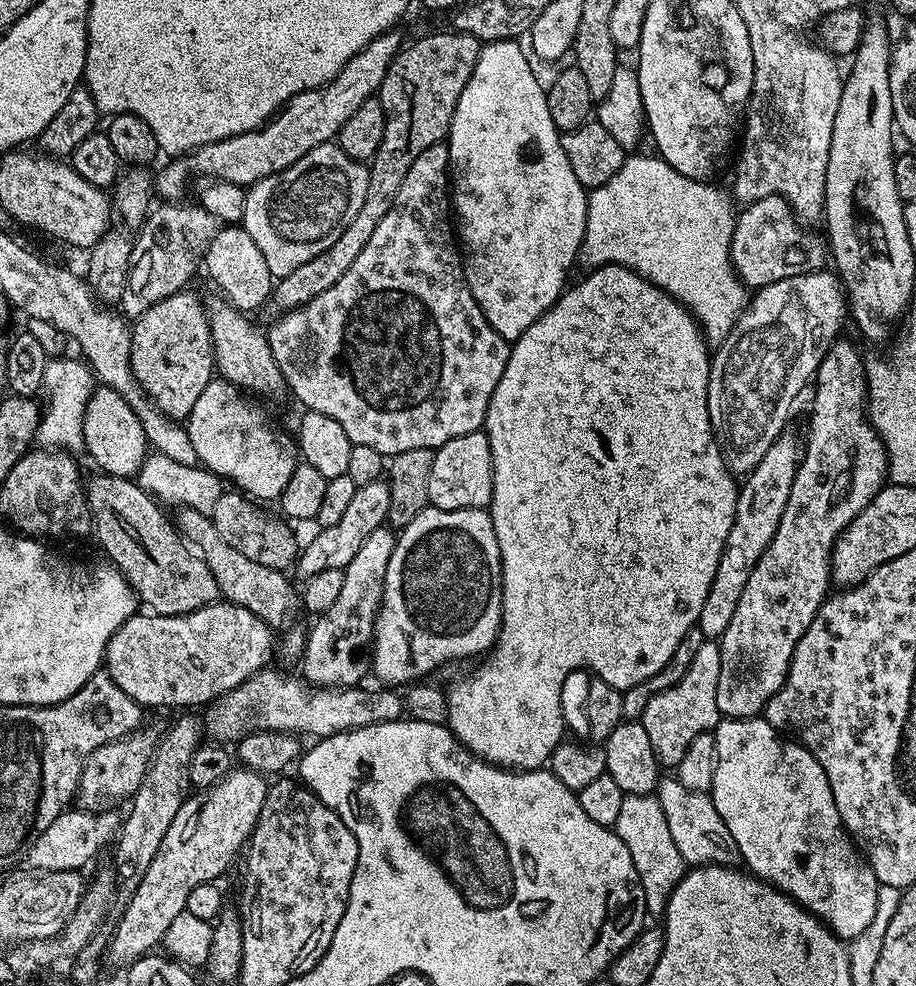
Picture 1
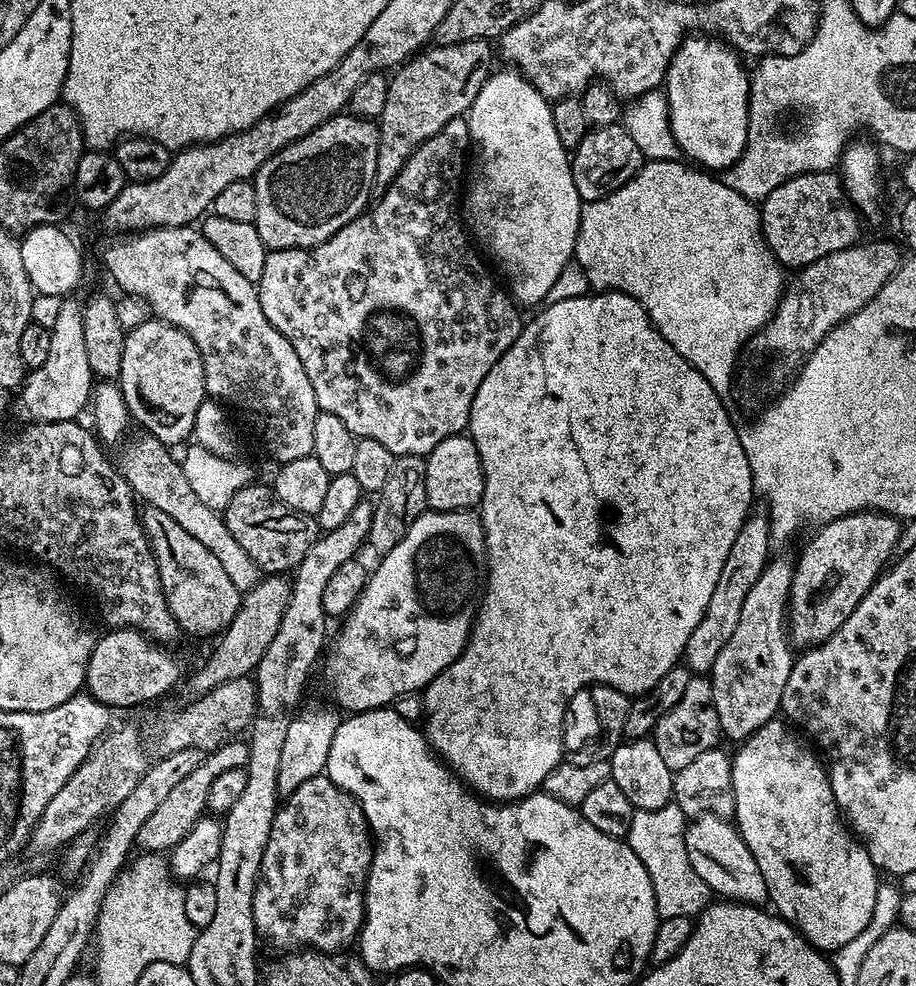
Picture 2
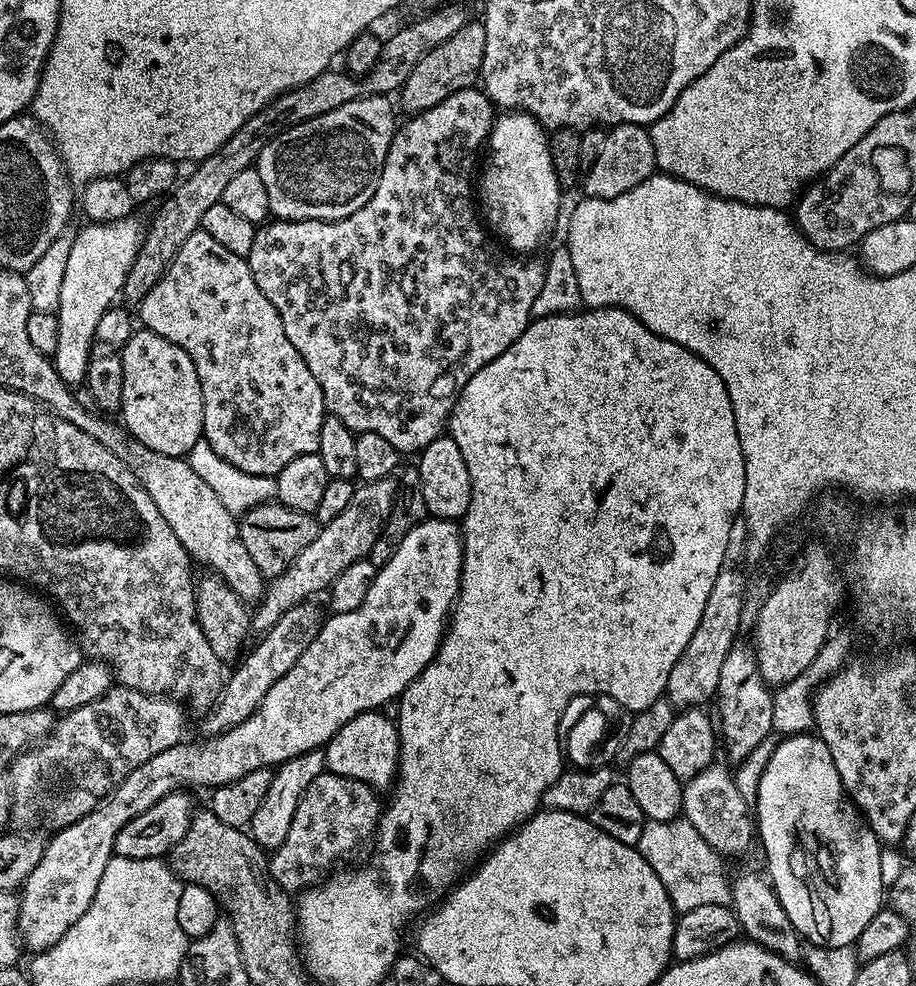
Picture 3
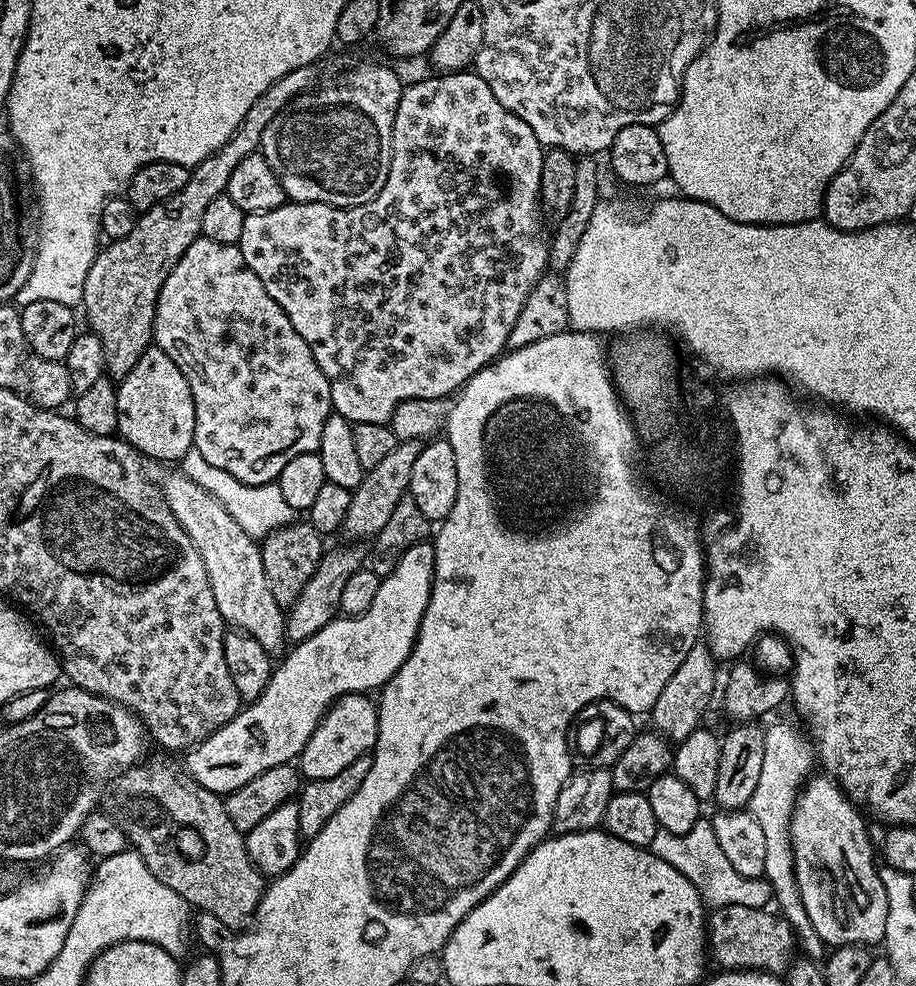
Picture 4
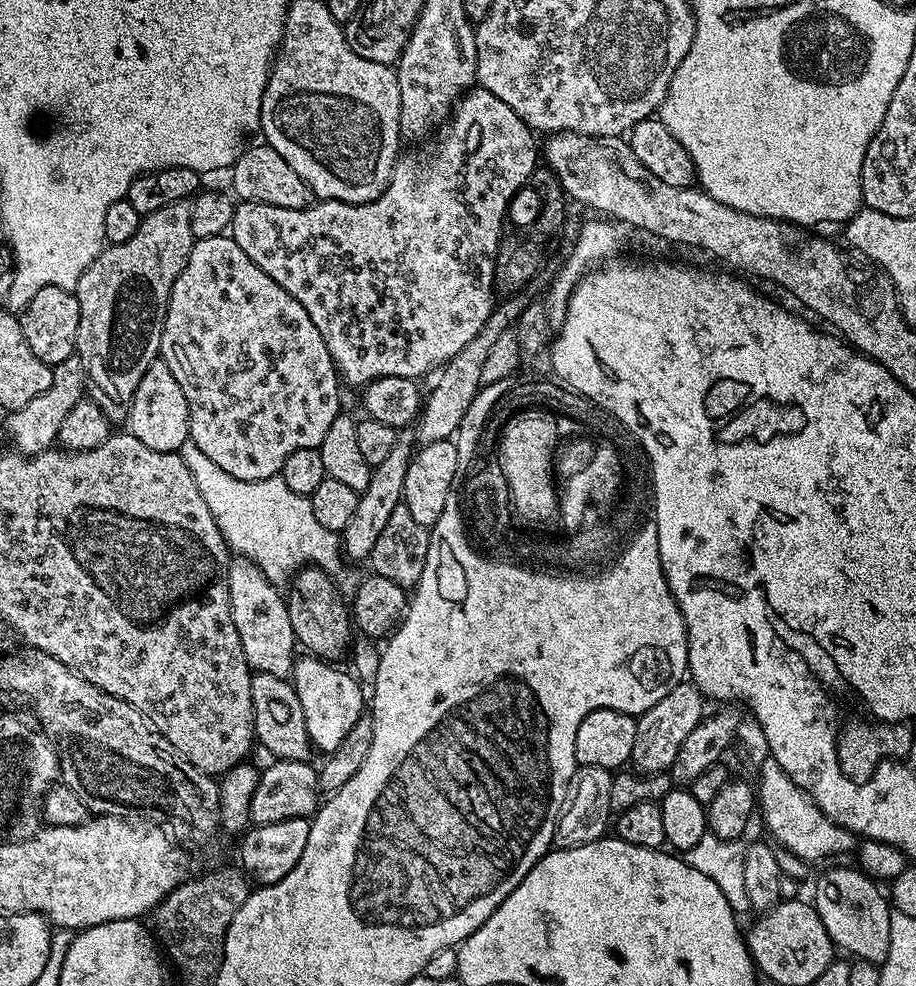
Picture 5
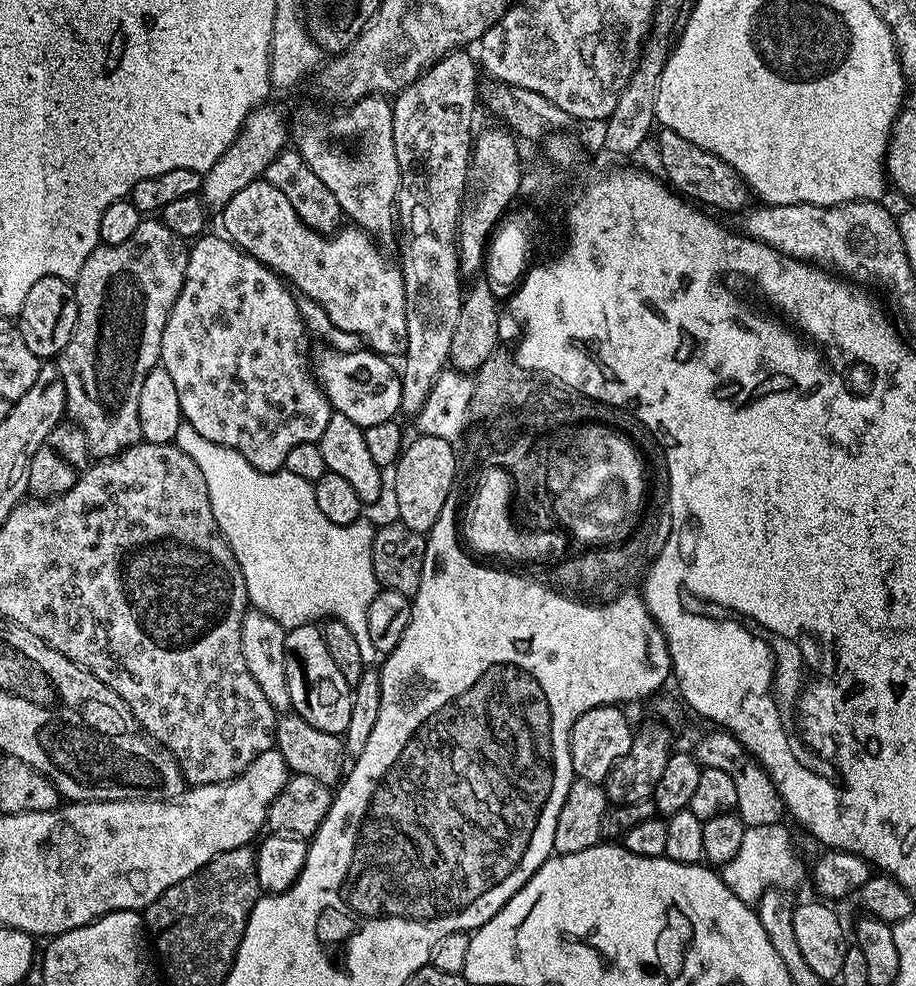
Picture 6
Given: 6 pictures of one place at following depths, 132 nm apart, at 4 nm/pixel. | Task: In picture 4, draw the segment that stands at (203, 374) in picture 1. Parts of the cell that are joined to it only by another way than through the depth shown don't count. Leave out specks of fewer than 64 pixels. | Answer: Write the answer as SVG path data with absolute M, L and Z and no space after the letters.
M150 346L119 381L116 397L118 398L116 432L119 439L125 440L128 445L135 448L141 457L183 461L185 454L194 447L194 394L190 394L190 382L186 382L186 374L182 374L182 370L174 366L174 358L170 358L170 354L166 354L161 348Z

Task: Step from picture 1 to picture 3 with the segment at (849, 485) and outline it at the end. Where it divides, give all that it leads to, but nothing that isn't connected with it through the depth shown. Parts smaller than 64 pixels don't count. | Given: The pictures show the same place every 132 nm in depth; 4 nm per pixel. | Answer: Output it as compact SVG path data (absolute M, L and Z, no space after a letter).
M737 642L726 654L726 662L722 662L722 675L718 678L718 686L714 697L714 705L720 711L718 716L718 732L722 737L722 748L735 762L747 760L750 753L773 735L772 730L772 693L773 689L762 678L760 667L756 661L751 643Z

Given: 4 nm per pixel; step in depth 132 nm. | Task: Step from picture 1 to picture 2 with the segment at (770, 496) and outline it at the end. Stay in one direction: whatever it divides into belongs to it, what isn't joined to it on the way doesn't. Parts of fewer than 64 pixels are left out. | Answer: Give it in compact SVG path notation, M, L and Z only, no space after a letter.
M753 511L738 530L738 538L734 538L734 546L730 546L730 554L726 554L726 566L722 566L722 574L718 578L718 586L714 586L714 595L710 598L710 606L706 606L706 614L698 626L694 626L694 634L690 634L690 642L686 642L683 663L693 673L711 673L714 658L718 658L718 650L726 646L726 638L734 634L738 627L738 618L742 614L742 602L746 602L746 594L750 594L750 586L758 582L758 574L767 566L770 559L768 544L773 543L768 525L767 515L763 511Z

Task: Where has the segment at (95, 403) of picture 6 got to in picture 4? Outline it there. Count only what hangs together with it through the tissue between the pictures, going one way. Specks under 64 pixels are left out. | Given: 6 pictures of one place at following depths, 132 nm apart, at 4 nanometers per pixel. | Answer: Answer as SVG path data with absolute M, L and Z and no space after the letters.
M319 63L307 64L298 70L290 70L290 74L282 74L282 78L278 78L278 82L274 82L274 86L266 89L258 98L258 102L254 102L254 106L250 106L250 110L246 110L246 118L242 118L238 130L234 130L232 137L217 152L210 154L210 158L194 165L188 173L186 186L182 186L182 190L178 190L178 194L166 198L164 204L154 206L149 212L139 213L134 230L130 230L130 234L126 234L126 238L113 240L107 245L108 249L105 247L103 250L97 251L94 262L90 266L90 274L86 274L82 309L84 308L84 316L88 319L87 327L95 332L96 337L102 342L104 363L109 377L122 378L125 376L134 366L134 362L138 362L138 358L142 358L144 351L153 343L152 331L154 330L154 314L158 306L158 294L162 290L170 270L174 270L174 266L178 266L182 254L186 254L186 250L195 240L201 239L200 227L206 206L210 206L210 202L214 202L214 198L227 193L230 174L234 174L234 169L240 165L242 158L246 158L251 152L259 149L262 134L266 130L266 126L270 126L273 118L279 112L284 111L297 96L315 89L321 83L320 67Z

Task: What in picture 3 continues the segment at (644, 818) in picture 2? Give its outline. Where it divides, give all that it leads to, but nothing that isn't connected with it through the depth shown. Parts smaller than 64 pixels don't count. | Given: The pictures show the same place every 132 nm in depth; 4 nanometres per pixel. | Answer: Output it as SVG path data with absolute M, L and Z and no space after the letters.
M648 820L638 847L642 858L650 862L650 870L662 878L662 886L666 886L666 894L677 913L695 910L697 906L731 905L732 890L729 873L724 873L725 861L688 820Z

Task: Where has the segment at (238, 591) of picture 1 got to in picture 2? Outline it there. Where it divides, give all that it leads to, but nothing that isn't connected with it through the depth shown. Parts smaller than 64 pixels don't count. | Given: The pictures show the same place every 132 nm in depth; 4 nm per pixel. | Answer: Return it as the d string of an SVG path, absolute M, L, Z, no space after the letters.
M148 433L130 441L124 448L118 468L124 480L133 490L133 495L147 507L160 510L178 522L182 529L198 539L222 565L222 570L230 577L236 589L248 591L261 579L262 573L253 562L246 550L235 541L229 527L224 523L221 513L213 511L210 506L199 500L198 494L191 489L190 482L181 466L181 461L171 454L173 452L166 444Z

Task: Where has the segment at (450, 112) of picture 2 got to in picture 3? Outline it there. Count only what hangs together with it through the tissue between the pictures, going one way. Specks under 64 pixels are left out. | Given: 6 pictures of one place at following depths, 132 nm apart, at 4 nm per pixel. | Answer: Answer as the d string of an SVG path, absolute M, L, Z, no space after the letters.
M472 18L458 34L446 38L442 46L430 50L418 66L406 78L403 88L398 93L398 99L404 103L405 113L415 114L422 110L430 110L430 106L438 106L450 94L458 94L458 90L466 90L473 87L480 80L480 71L482 70L482 58L486 50L486 30L479 19Z

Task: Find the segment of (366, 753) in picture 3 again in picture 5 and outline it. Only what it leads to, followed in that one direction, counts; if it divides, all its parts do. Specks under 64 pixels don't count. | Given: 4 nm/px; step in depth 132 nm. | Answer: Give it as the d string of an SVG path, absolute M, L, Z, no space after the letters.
M302 656L292 665L290 683L296 690L298 702L302 702L302 714L306 714L306 734L310 734L313 749L320 754L330 754L338 750L342 738L350 734L350 726L365 715L366 692L359 688L361 685L357 677L347 676L340 666L333 666L319 656Z

